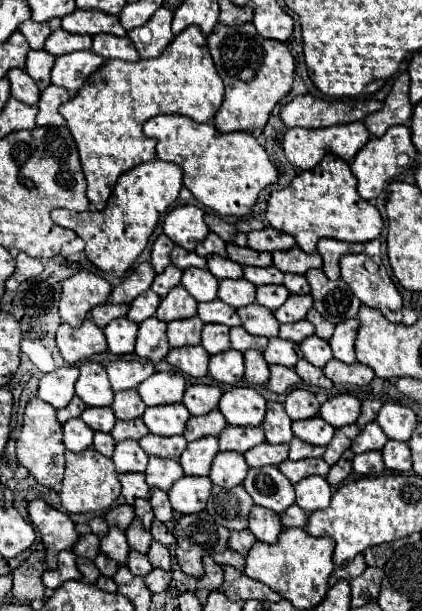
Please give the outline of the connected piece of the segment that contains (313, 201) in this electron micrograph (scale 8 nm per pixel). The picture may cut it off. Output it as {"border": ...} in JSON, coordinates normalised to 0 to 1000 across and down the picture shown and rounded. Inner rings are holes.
{"border":[[[775,250],[742,280],[709,283],[685,306],[647,313],[633,332],[637,368],[694,385],[704,401],[727,414],[751,411],[751,394],[761,388],[784,388],[822,398],[870,398],[893,391],[908,378],[903,349],[874,329],[851,322],[846,293],[827,270],[784,250]]]}

